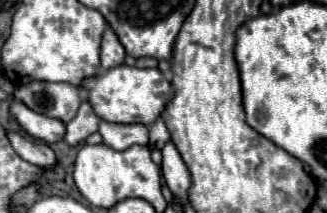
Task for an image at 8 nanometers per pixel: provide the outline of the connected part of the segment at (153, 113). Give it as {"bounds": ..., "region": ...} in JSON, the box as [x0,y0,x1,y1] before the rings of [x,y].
{"bounds":[83,65,171,125],"region":[[[119,65],[107,69],[103,75],[85,79],[83,87],[89,91],[89,103],[93,105],[99,119],[113,123],[143,123],[151,125],[163,113],[163,107],[171,101],[171,83],[159,69],[139,69]]]}

